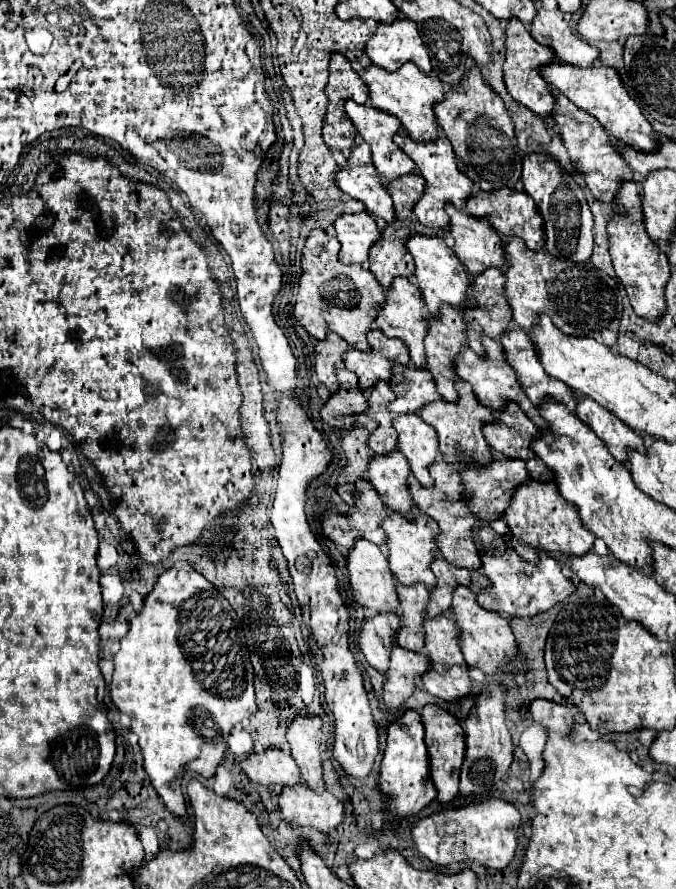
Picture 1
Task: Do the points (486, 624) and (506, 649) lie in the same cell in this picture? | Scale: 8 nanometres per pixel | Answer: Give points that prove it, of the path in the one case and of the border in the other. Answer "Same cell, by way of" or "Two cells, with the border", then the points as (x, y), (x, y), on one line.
Same cell, by way of (494, 636)

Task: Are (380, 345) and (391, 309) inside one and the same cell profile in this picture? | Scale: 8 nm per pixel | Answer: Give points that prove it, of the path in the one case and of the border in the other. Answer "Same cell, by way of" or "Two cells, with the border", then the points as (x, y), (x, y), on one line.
Two cells, with the border (374, 327), (389, 338), (397, 337), (403, 340), (408, 346), (411, 364)

